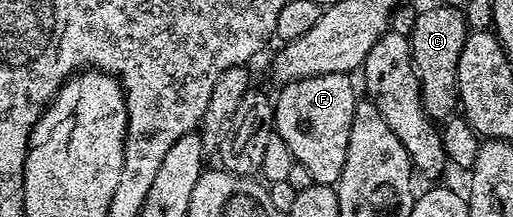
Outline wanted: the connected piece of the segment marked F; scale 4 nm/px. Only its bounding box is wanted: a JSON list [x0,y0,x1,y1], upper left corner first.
[275,71,358,185]

